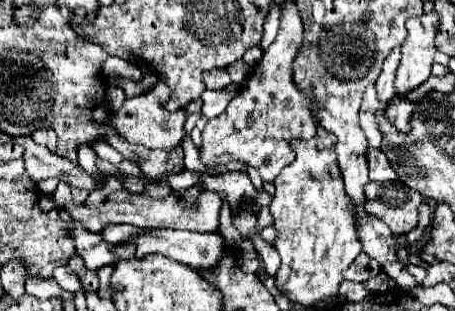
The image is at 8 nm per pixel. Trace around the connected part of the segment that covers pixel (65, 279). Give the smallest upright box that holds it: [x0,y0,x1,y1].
[54,267,80,293]

